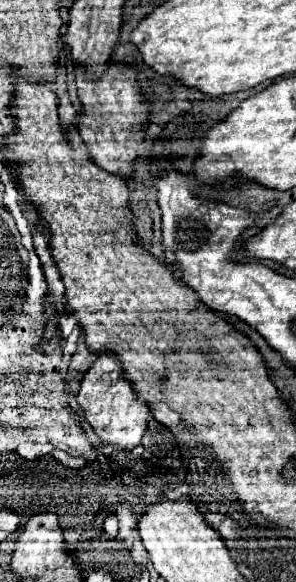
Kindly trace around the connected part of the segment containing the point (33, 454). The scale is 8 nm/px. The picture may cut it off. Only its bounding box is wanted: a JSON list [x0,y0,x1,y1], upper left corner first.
[17,442,53,460]

